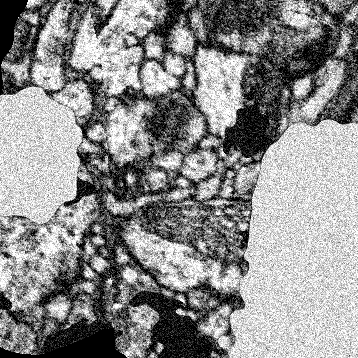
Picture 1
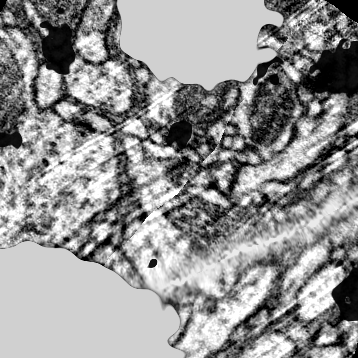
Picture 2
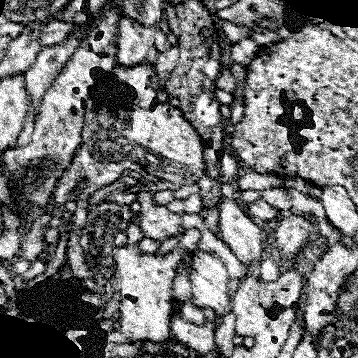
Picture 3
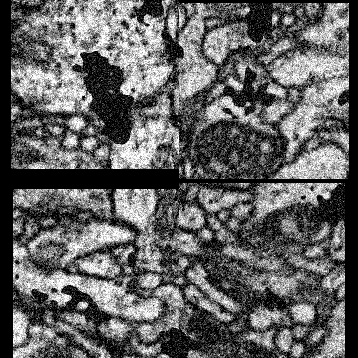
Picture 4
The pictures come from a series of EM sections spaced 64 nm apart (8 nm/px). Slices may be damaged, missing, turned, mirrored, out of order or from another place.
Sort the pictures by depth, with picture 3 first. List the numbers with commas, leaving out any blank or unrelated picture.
3, 1, 2, 4

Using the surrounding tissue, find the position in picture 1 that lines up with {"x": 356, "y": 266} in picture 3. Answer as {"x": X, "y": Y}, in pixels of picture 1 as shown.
{"x": 9, "y": 81}

